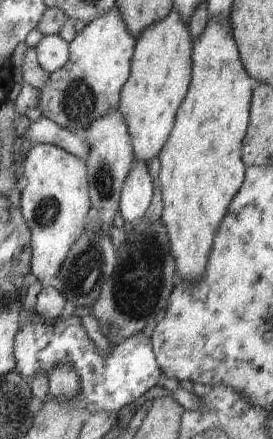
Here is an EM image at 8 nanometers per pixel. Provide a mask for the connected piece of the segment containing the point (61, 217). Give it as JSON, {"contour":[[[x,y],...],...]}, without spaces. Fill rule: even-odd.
{"contour":[[[37,144],[28,152],[24,163],[24,174],[27,179],[25,189],[21,191],[21,212],[31,231],[32,255],[31,273],[41,284],[47,285],[58,277],[62,263],[66,261],[70,249],[80,239],[88,225],[90,197],[88,189],[88,168],[82,159],[52,144]]]}

